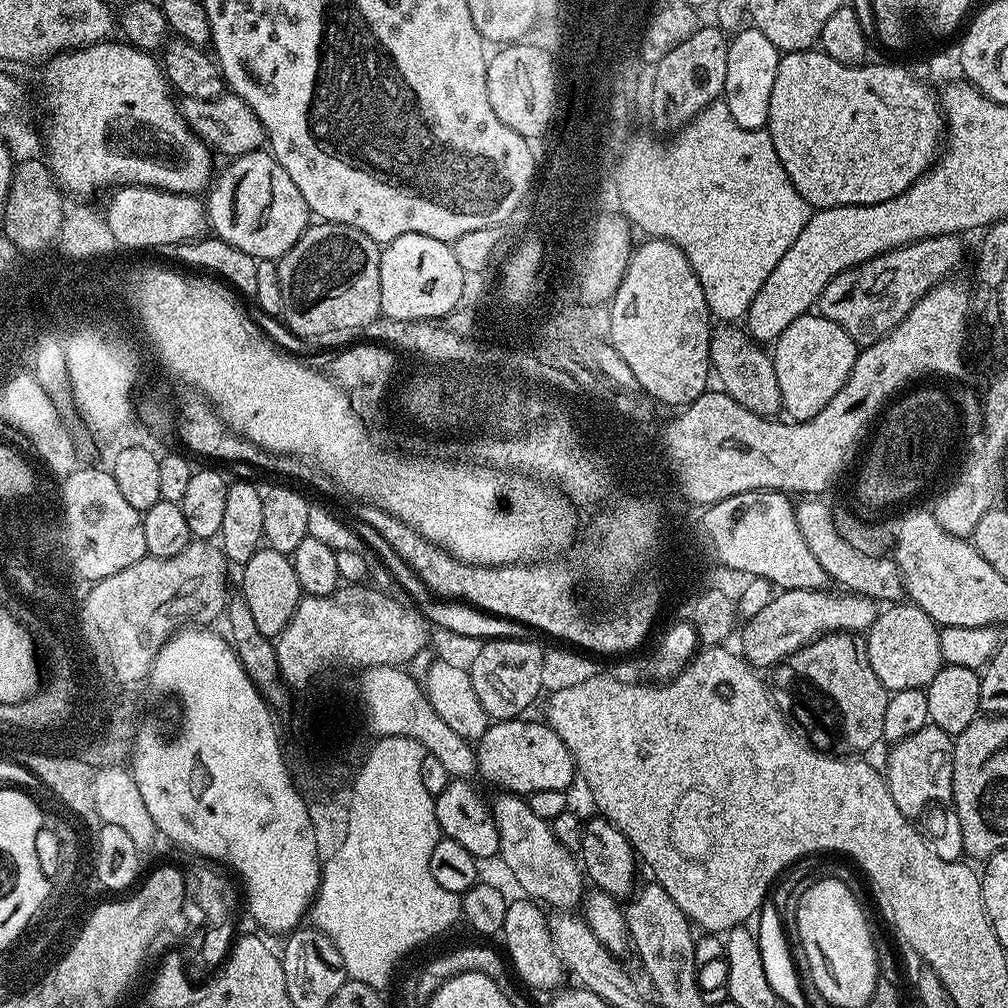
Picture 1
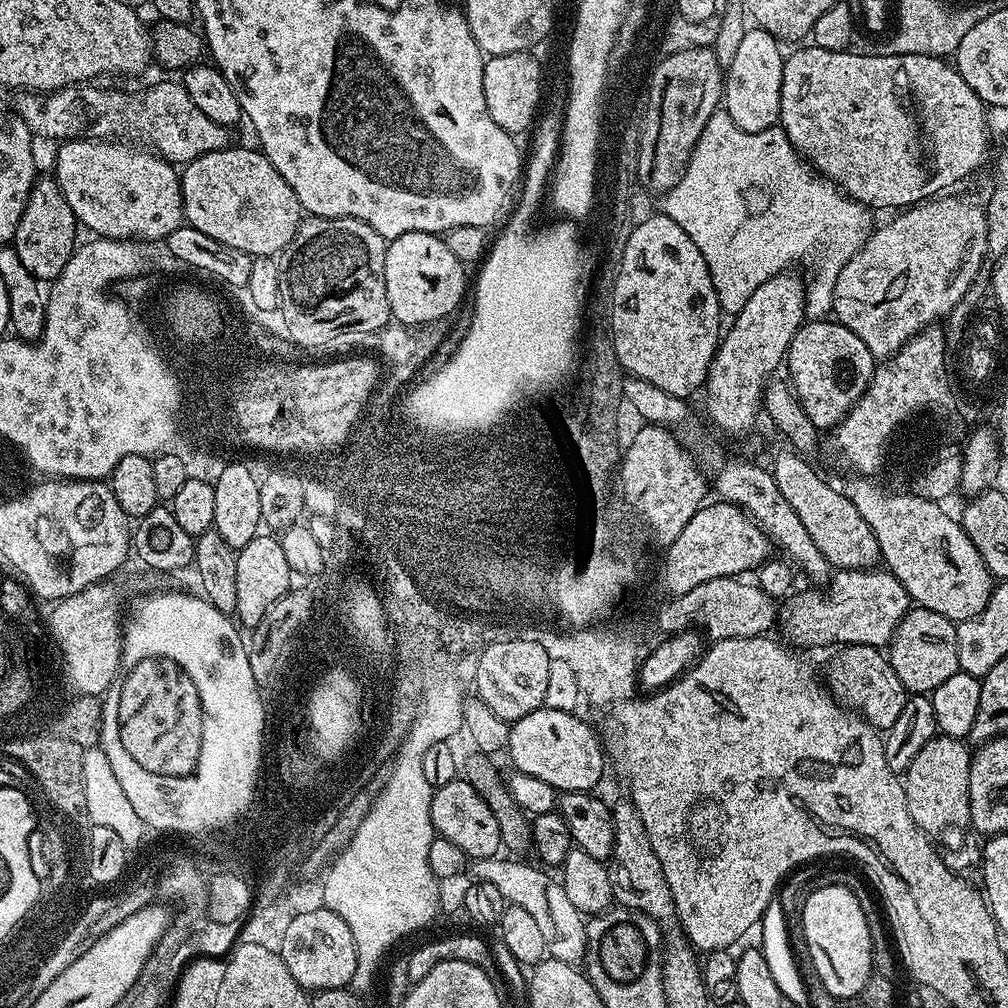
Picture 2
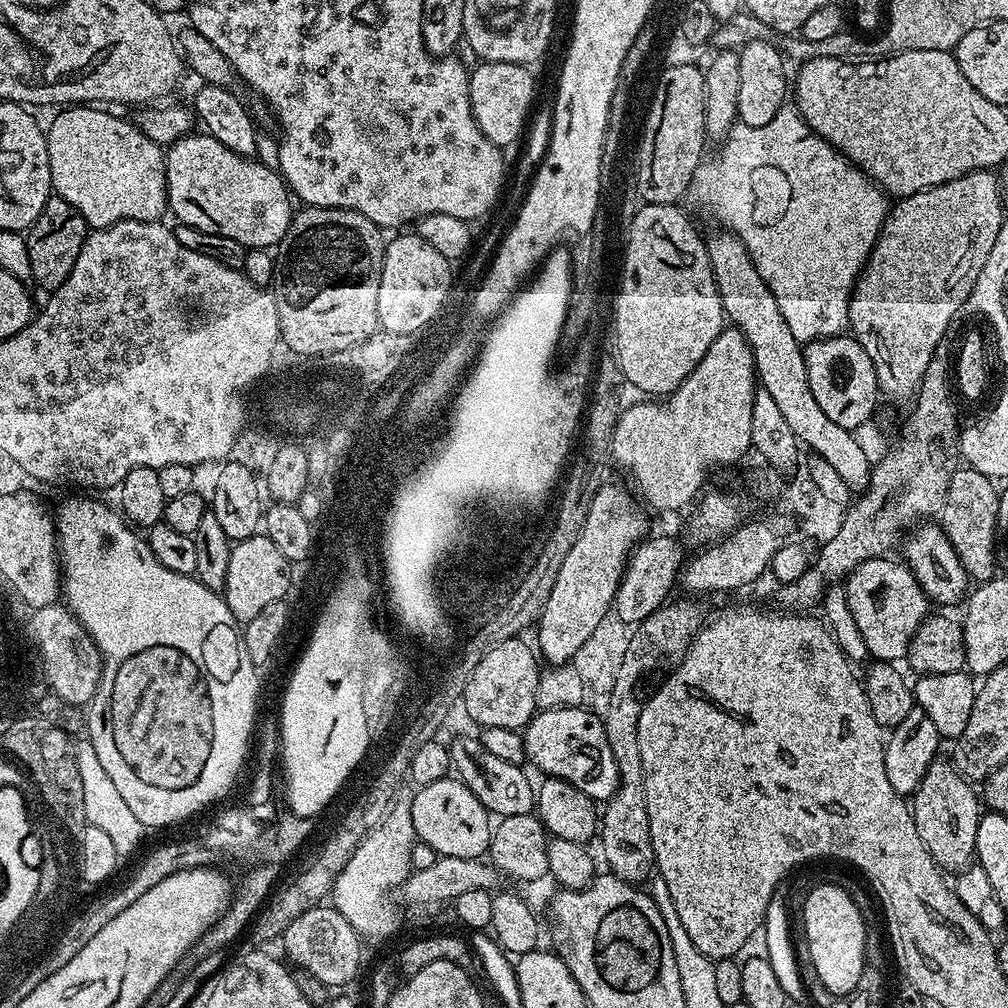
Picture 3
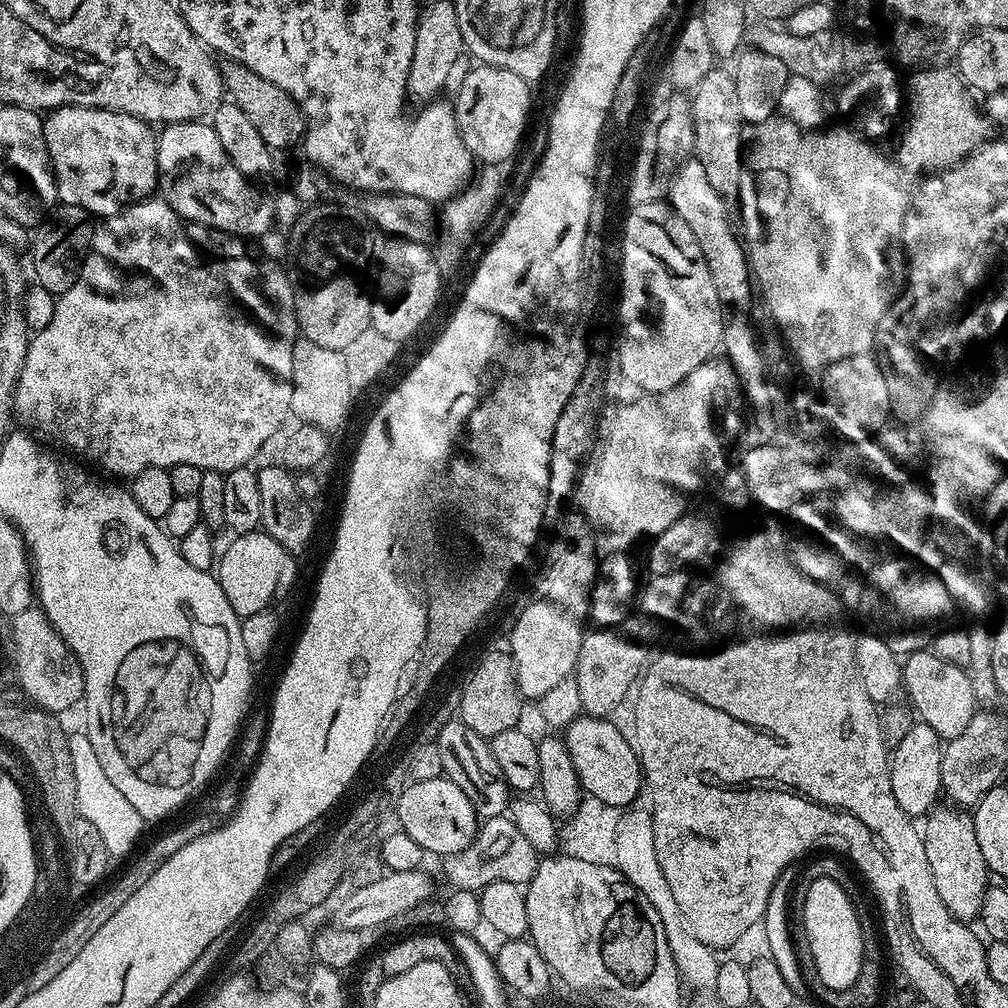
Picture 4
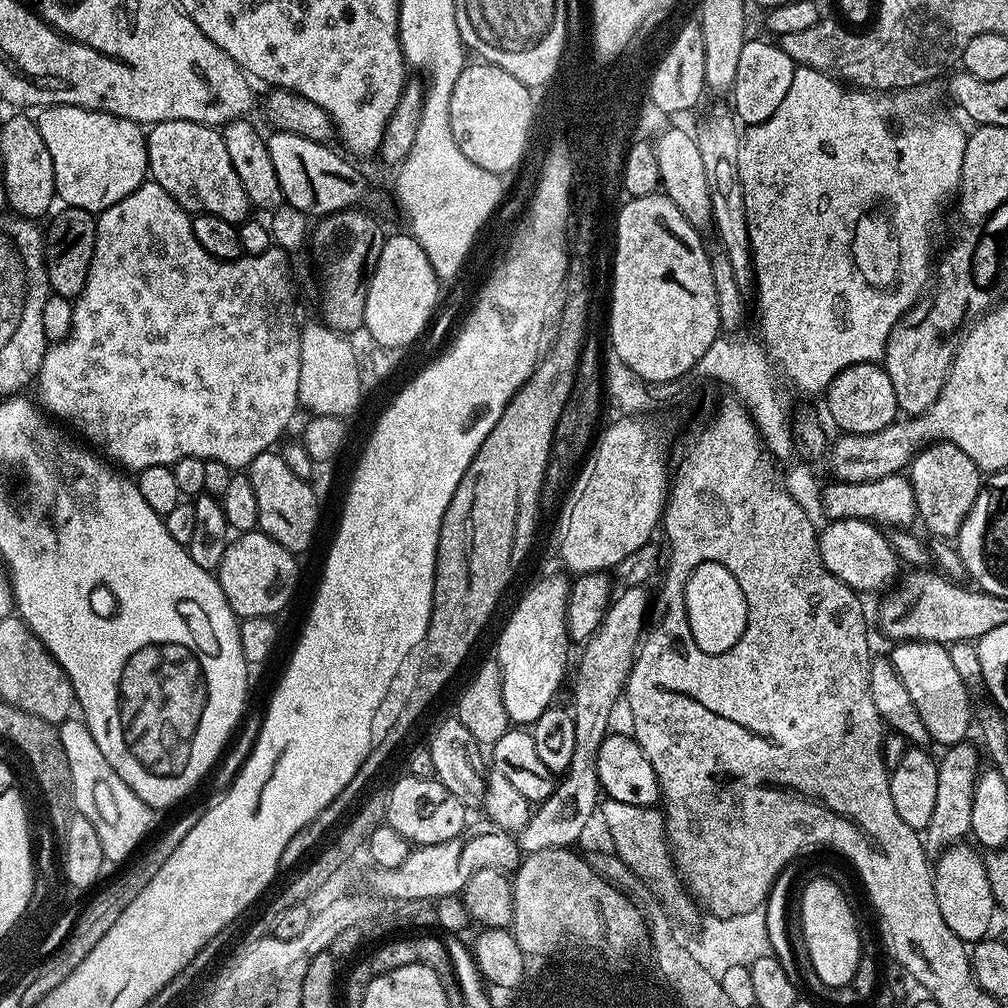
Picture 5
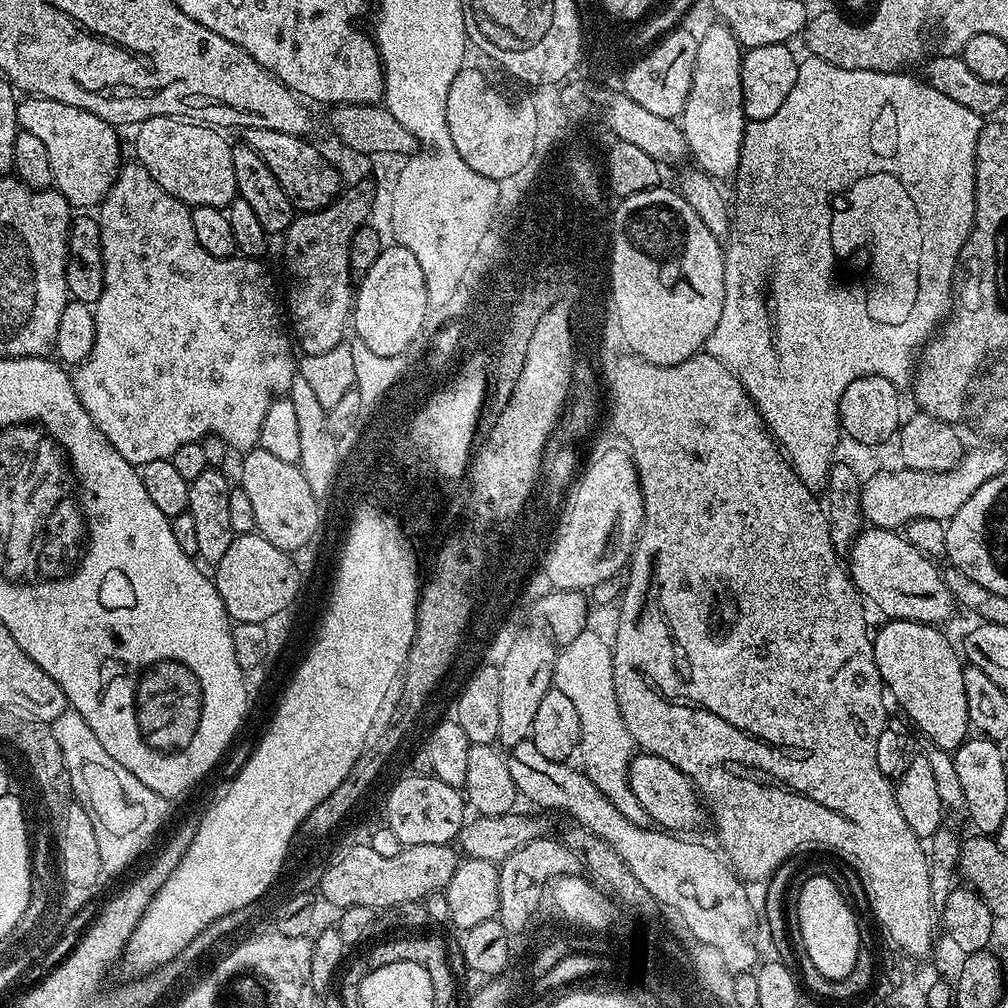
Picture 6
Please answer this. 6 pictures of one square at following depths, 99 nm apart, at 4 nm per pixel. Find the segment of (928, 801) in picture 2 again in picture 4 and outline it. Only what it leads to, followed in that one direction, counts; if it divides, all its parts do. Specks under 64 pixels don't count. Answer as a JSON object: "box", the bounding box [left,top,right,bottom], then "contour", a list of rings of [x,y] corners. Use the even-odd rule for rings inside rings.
{"box":[923,806,990,922],"contour":[[[937,806],[923,817],[926,862],[930,862],[930,874],[934,878],[934,887],[938,889],[938,898],[942,898],[942,906],[950,910],[955,920],[972,922],[983,908],[984,896],[990,887],[990,873],[978,846],[978,834],[974,834],[971,815],[963,807],[947,807]]]}

